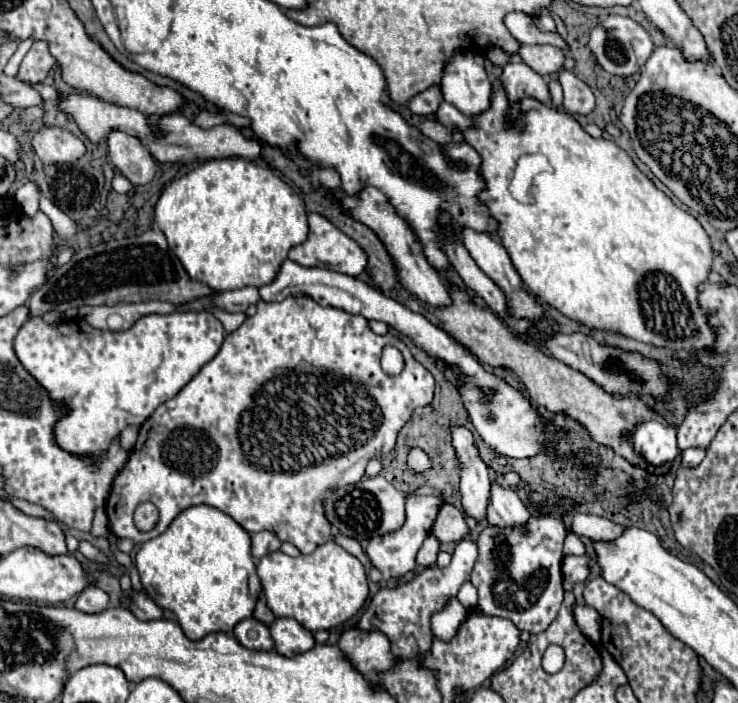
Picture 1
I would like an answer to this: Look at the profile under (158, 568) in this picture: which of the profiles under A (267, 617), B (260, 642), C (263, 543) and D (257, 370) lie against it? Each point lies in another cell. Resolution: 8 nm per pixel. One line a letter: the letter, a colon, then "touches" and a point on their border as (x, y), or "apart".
A: touches (255, 603)
B: touches (238, 622)
C: touches (250, 548)
D: touches (191, 506)

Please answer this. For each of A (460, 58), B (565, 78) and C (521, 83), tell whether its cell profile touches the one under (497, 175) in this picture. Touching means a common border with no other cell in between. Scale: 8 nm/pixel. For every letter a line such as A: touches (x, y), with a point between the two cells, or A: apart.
A: touches (488, 107)
B: touches (568, 113)
C: touches (532, 98)

